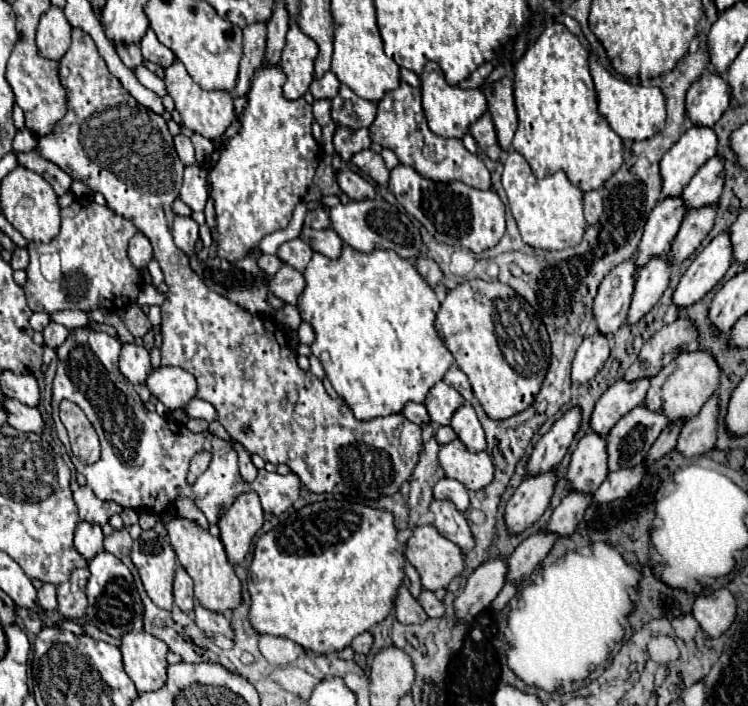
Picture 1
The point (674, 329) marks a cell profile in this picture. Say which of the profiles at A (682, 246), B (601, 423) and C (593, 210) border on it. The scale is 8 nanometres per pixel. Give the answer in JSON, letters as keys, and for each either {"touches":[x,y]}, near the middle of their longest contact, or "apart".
{"A":"apart","B":{"touches":[634,379]},"C":"apart"}

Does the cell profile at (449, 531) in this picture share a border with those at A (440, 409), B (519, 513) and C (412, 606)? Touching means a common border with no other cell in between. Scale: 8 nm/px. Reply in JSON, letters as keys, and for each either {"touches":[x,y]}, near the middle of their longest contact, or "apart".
{"A":"apart","B":"apart","C":"apart"}

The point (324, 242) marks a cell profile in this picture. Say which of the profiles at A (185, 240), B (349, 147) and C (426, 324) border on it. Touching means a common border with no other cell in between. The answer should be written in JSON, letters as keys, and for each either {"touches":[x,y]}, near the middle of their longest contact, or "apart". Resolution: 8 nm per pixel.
{"A":"apart","B":"apart","C":{"touches":[327,255]}}

